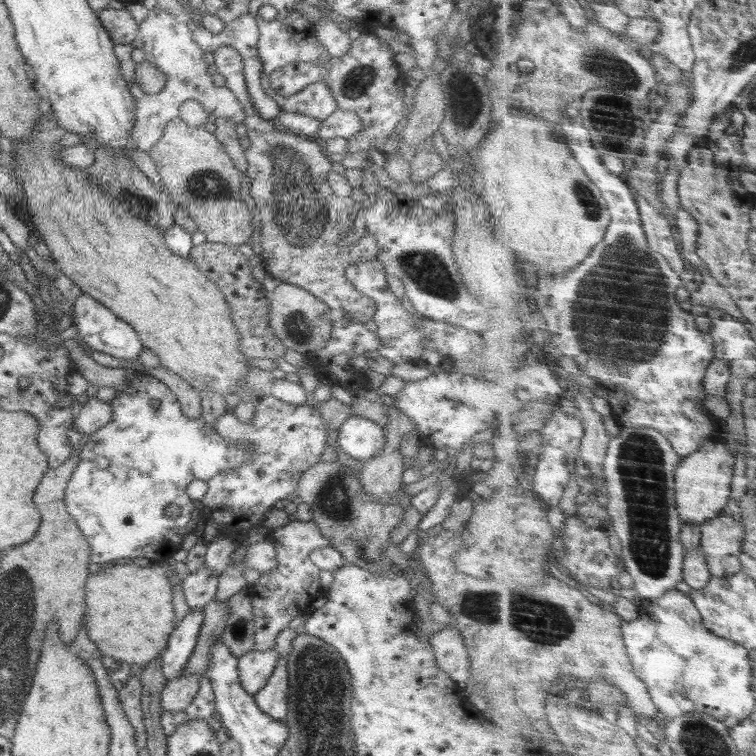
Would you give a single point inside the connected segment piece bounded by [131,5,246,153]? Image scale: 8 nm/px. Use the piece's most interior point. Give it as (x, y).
(167, 43)

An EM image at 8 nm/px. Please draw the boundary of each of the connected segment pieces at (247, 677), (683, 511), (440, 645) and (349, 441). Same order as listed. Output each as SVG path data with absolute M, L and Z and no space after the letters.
M278 649L268 651L250 651L237 658L239 679L242 688L255 695L270 678L278 662Z
M725 441L710 442L697 453L683 459L677 470L677 504L683 524L692 523L702 527L704 523L728 512L734 466L736 466L736 455L732 454Z
M448 625L444 629L436 633L431 633L427 639L434 649L434 657L436 657L437 665L449 674L449 677L460 688L468 688L468 682L470 678L470 661L467 654L467 648L463 643L463 637L459 631L452 625Z
M349 415L338 430L338 446L363 463L384 449L384 429L370 419Z

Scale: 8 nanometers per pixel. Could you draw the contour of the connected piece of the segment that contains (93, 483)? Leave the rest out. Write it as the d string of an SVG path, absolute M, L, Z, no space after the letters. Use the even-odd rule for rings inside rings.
M146 373L142 376L130 376L127 382L128 387L134 387L134 392L128 394L122 390L117 392L116 398L110 403L110 407L114 408L114 416L112 420L106 426L102 426L100 430L92 433L87 439L84 445L80 448L78 454L80 460L78 461L77 467L74 469L72 476L69 478L67 489L65 490L66 495L66 511L70 514L70 517L74 519L76 526L86 536L88 544L90 544L91 562L106 566L108 564L116 562L129 561L132 558L148 558L154 564L158 562L167 561L177 550L181 549L182 540L187 535L186 524L191 520L191 513L198 507L198 504L191 500L186 493L186 487L192 480L204 480L209 481L213 476L217 474L227 472L231 468L240 468L245 462L251 460L251 456L242 450L242 448L234 448L230 446L222 436L218 435L213 428L208 428L204 423L205 420L200 417L198 419L190 419L184 416L181 410L180 404L177 402L176 396L168 390L166 384L162 384L160 380L147 375ZM152 400L158 400L160 406L154 408L152 406ZM175 504L180 507L180 516L178 518L168 518L164 511L168 505Z

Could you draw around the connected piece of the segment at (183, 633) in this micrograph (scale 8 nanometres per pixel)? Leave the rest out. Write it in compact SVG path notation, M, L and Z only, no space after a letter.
M190 609L190 613L171 632L168 646L161 656L161 671L165 674L166 684L176 679L187 665L197 644L203 620L202 610Z

